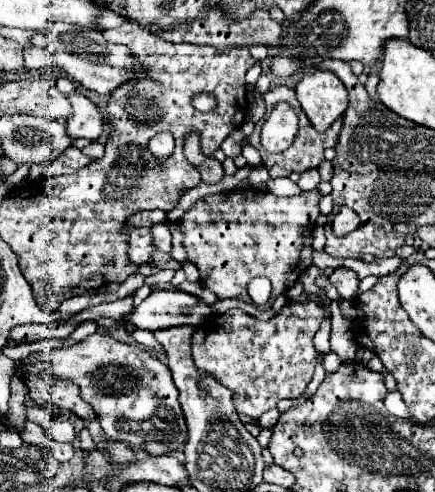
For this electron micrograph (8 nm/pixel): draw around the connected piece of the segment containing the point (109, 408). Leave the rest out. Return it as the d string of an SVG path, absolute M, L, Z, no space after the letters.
M92 334L70 348L34 352L16 362L20 376L40 376L44 380L70 380L80 386L82 398L96 410L98 420L112 440L138 446L148 454L162 456L178 450L186 440L186 422L168 368L148 350L112 340L108 334Z

